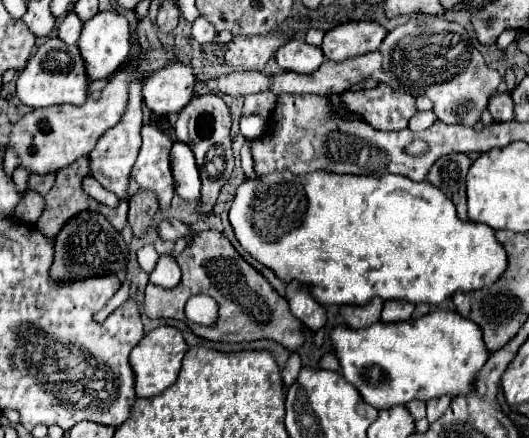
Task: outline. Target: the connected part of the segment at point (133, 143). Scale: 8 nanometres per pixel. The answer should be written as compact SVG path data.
M130 80L128 86L128 106L124 116L116 126L106 130L94 152L90 152L90 162L92 162L92 176L106 188L112 190L118 198L126 198L126 186L128 186L128 174L130 168L134 166L134 160L138 156L140 148L140 128L142 128L142 82L140 80Z

